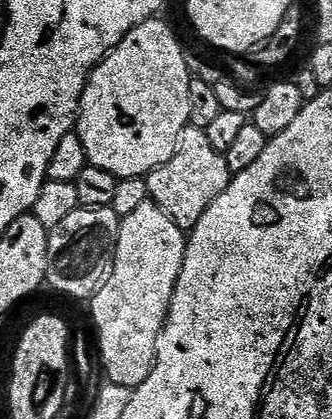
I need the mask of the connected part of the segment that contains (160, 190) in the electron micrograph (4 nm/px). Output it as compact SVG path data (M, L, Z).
M188 127L180 134L176 154L145 177L150 191L150 200L159 204L163 210L179 224L183 230L192 230L200 222L204 210L224 194L232 179L232 173L225 155L212 146L205 128Z

